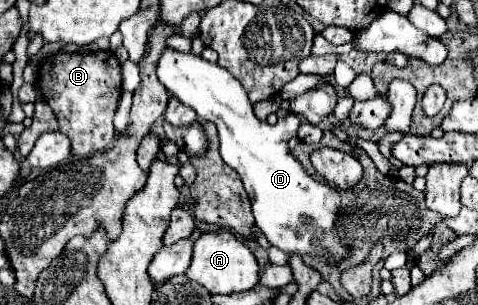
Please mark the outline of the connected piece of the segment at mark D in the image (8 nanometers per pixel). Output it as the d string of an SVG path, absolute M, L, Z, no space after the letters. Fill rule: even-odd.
M167 47L159 59L159 77L173 97L195 109L201 119L217 125L221 157L239 173L251 201L255 225L263 231L271 245L299 255L331 253L335 261L349 255L347 245L339 241L333 229L341 203L339 191L309 177L301 163L289 153L287 141L297 137L297 129L301 127L301 117L297 113L279 119L277 125L257 119L243 85L217 63L209 63L191 51L181 53ZM283 223L291 223L293 229Z

